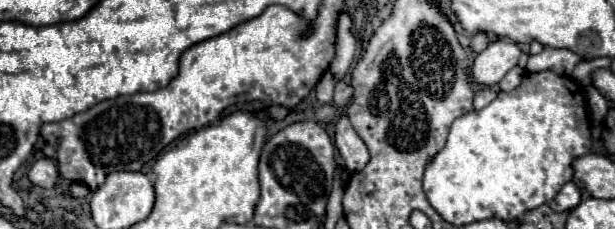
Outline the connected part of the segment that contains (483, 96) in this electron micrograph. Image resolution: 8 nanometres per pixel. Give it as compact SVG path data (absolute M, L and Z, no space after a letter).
M485 87L485 89L481 89L481 91L475 95L473 107L475 107L475 109L483 109L483 107L489 105L495 97L497 97L497 89L495 89L495 87Z

